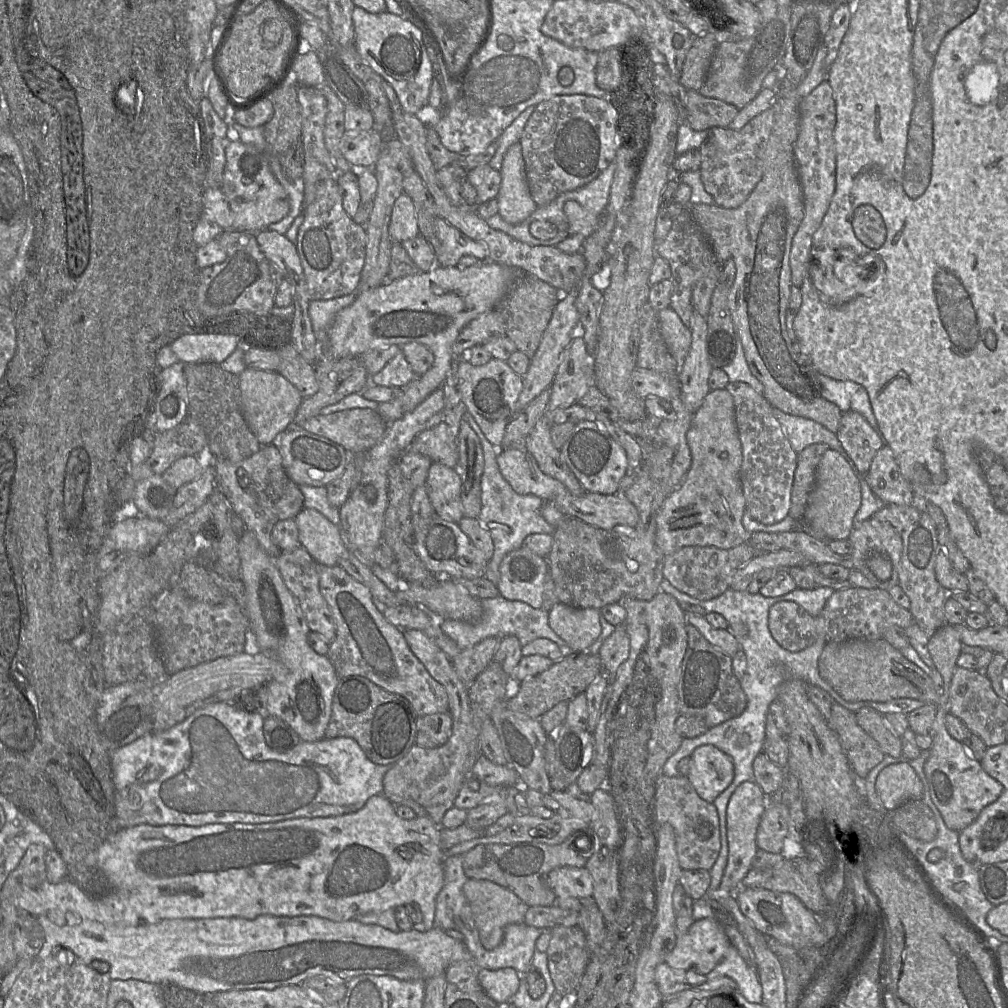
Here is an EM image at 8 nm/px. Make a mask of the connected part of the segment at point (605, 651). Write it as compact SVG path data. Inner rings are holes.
M616 627L603 642L598 656L603 666L603 672L609 681L614 678L619 666L627 659L629 649L630 640L624 627Z

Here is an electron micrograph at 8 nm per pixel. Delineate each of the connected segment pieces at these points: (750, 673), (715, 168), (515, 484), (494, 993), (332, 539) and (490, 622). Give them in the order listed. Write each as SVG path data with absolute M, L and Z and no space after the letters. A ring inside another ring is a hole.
M666 579L660 583L660 591L672 595L679 603L687 603L702 607L707 613L715 612L721 614L728 622L728 629L737 639L740 648L746 655L747 668L739 683L743 689L747 705L741 715L729 719L721 724L709 728L704 734L695 738L685 738L680 748L667 759L663 767L663 774L668 777L679 776L677 770L678 762L686 757L691 757L693 751L701 745L713 745L725 752L733 761L734 779L732 783L713 801L719 815L719 828L721 849L716 862L710 870L711 883L706 892L707 898L712 898L712 892L717 890L728 862L728 838L727 838L727 806L736 788L743 782L754 781L753 761L755 757L763 752L766 739L766 718L768 708L773 701L777 700L778 688L786 680L796 678L803 680L807 685L814 685L822 688L830 694L833 701L840 704L851 712L856 713L863 707L871 707L881 715L890 713L909 714L913 710L924 706L926 703L911 698L894 699L886 702L848 702L844 700L831 685L823 680L818 670L818 660L823 648L827 644L824 638L818 638L812 645L799 652L790 652L781 647L772 637L769 630L769 610L781 601L793 601L801 606L811 616L818 616L824 608L827 600L834 590L826 586L816 586L814 589L796 588L793 591L778 597L765 597L760 593L751 594L747 590L737 591L727 589L721 595L710 600L699 600L691 597L672 586ZM746 734L749 736L749 744L746 747L739 747L738 741Z
M770 107L740 130L716 127L708 131L708 137L699 148L701 166L699 172L705 190L721 208L739 207L751 194L762 178L764 153L774 124L774 110Z
M499 449L497 464L502 476L516 493L535 495L544 502L553 504L566 517L578 518L586 524L605 530L613 530L618 525L635 528L638 524L638 511L623 494L608 495L584 491L580 495L574 495L560 481L544 474L535 457L527 450Z
M511 967L498 970L478 969L478 981L497 1004L507 1005L519 989L521 974Z
M303 508L294 520L299 529L300 544L314 561L339 566L339 561L347 556L348 551L339 526L312 508Z
M500 595L481 600L481 605L482 618L475 624L458 620L439 620L441 630L454 640L460 649L472 647L487 638L515 636L522 646L535 639L546 638L556 643L564 656L574 653L551 629L548 623L548 612L543 608L533 608L524 602L507 600Z

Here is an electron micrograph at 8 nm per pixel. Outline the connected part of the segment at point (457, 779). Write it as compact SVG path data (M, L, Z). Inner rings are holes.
M406 629L403 635L413 654L424 665L429 674L440 683L448 696L449 713L453 720L449 740L433 749L413 745L408 752L395 762L383 778L382 795L394 805L405 799L420 804L436 825L440 825L447 810L454 807L454 801L470 777L468 773L469 744L479 735L473 724L473 714L468 694L469 684L464 683L454 670L451 659L422 630Z

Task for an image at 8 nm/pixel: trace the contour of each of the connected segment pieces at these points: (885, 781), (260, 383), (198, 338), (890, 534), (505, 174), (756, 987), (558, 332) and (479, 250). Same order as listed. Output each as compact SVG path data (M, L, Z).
M909 761L886 766L878 774L875 785L879 799L888 812L894 812L907 801L923 798L923 783Z
M246 368L239 375L241 412L261 446L273 443L294 424L296 412L303 400L298 389L276 371Z
M199 333L182 335L170 348L183 363L220 364L238 346L243 345L235 335Z
M873 517L855 526L848 537L852 546L853 568L860 571L874 587L889 590L898 584L898 565L902 554L902 539L897 530L888 522Z
M520 142L506 151L500 169L501 185L496 196L499 215L510 224L519 224L537 208L528 188Z
M730 944L723 959L707 974L708 979L730 977L737 985L736 990L750 1003L762 1003L762 987L756 971Z
M576 291L561 293L561 300L556 305L539 347L531 358L530 367L523 376L523 390L516 402L516 413L524 410L534 398L551 386L561 361L561 355L572 340L574 327L580 322L580 315L575 306L576 297Z
M436 218L435 231L440 241L437 255L437 263L440 266L456 266L460 258L467 254L477 257L480 261L489 261L489 250L484 243L471 240L443 218Z

